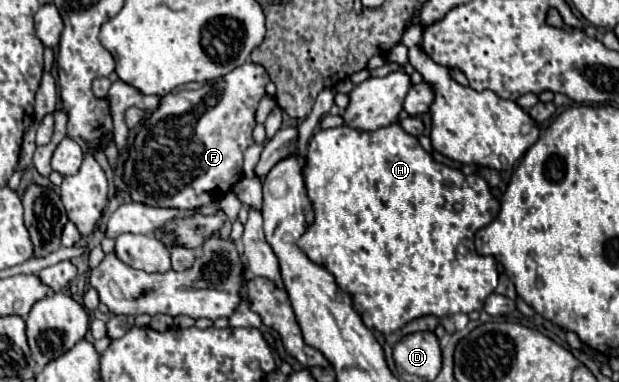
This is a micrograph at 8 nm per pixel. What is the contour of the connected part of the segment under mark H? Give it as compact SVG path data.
M399 123L381 127L377 131L359 131L359 129L349 127L349 125L315 131L311 141L309 141L309 147L307 147L303 179L305 179L307 197L313 203L315 221L303 233L303 237L299 239L297 245L303 249L303 253L313 263L323 265L327 271L331 271L337 285L343 291L347 291L351 297L355 297L353 307L363 317L363 323L369 329L375 329L381 333L393 333L393 331L401 329L405 323L409 323L417 317L425 317L425 315L435 315L435 317L447 317L447 315L455 315L455 313L469 315L471 311L481 311L485 305L485 299L495 291L495 287L497 287L497 263L489 263L489 259L477 255L475 245L473 245L473 237L481 227L487 227L497 217L499 203L491 197L487 183L479 175L463 175L457 169L451 169L451 167L445 167L445 165L433 161L433 157L421 147L419 139L409 135Z

